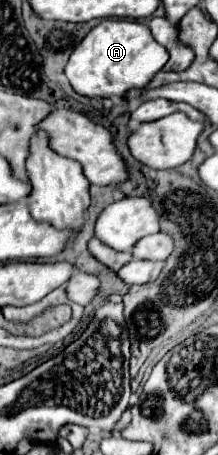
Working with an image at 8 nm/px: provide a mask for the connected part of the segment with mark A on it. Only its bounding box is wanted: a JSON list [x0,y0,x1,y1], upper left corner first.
[66,19,168,97]

